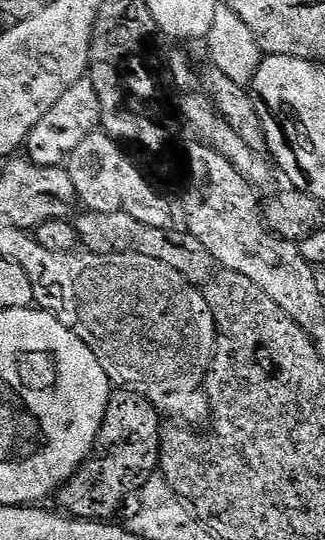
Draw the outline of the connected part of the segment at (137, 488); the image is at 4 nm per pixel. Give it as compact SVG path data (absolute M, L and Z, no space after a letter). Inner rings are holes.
M119 388L110 395L104 422L100 426L99 436L93 446L93 453L58 490L57 500L68 515L86 520L109 518L123 498L140 493L143 485L147 484L151 476L158 471L163 445L162 415L154 403L152 405L140 394L142 394L140 391L131 388Z

